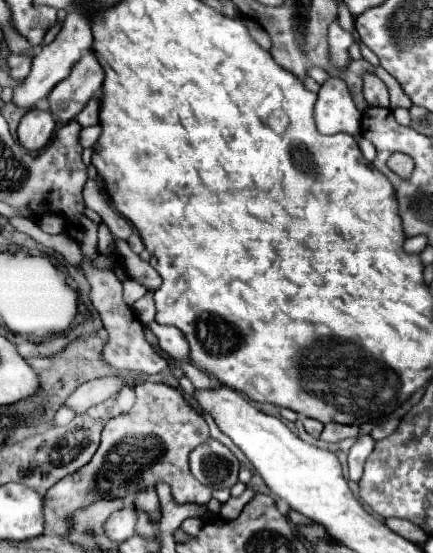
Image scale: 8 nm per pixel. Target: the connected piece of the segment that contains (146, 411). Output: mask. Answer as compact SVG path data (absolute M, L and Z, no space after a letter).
M145 382L135 386L135 394L137 402L133 408L105 424L101 446L91 462L75 474L61 478L43 496L45 530L65 536L77 510L85 510L97 500L123 498L127 494L155 488L159 482L171 486L171 494L177 504L207 504L211 500L211 490L193 478L187 464L189 450L209 438L209 426L203 416L177 388L167 384Z

